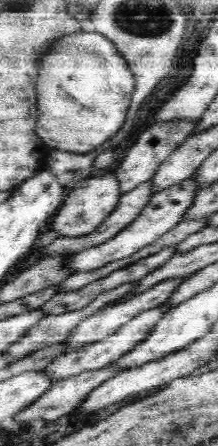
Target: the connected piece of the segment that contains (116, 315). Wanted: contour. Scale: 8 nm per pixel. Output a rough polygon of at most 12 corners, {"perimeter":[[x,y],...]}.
{"perimeter":[[186,277],[82,320],[64,340],[66,351],[114,334],[140,312],[166,303]]}

